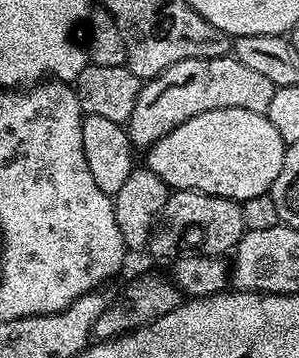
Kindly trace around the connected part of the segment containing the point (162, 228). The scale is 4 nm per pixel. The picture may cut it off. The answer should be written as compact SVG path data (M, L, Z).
M173 191L167 205L163 205L161 217L149 238L147 251L155 258L166 261L190 253L221 257L236 248L245 232L241 203L238 200L208 195L202 191Z

